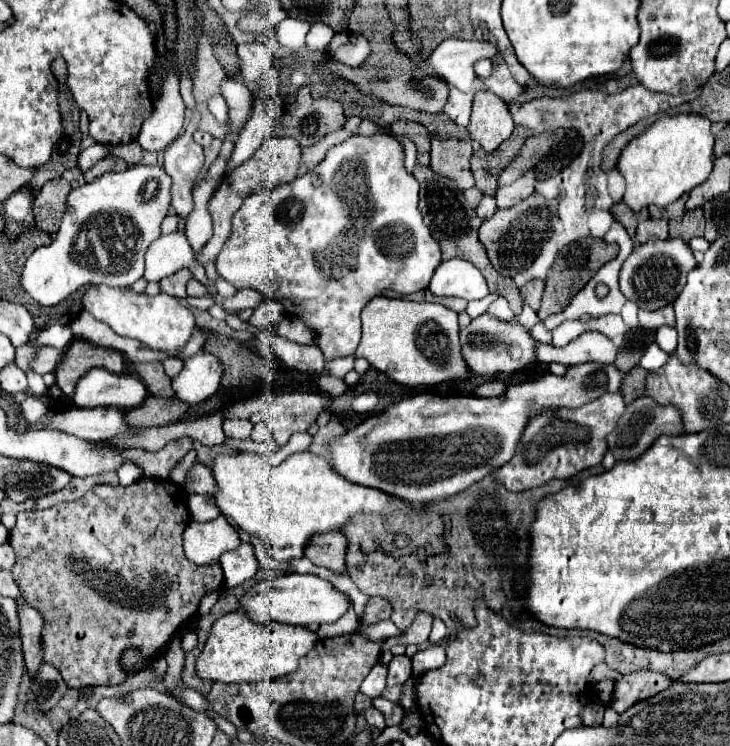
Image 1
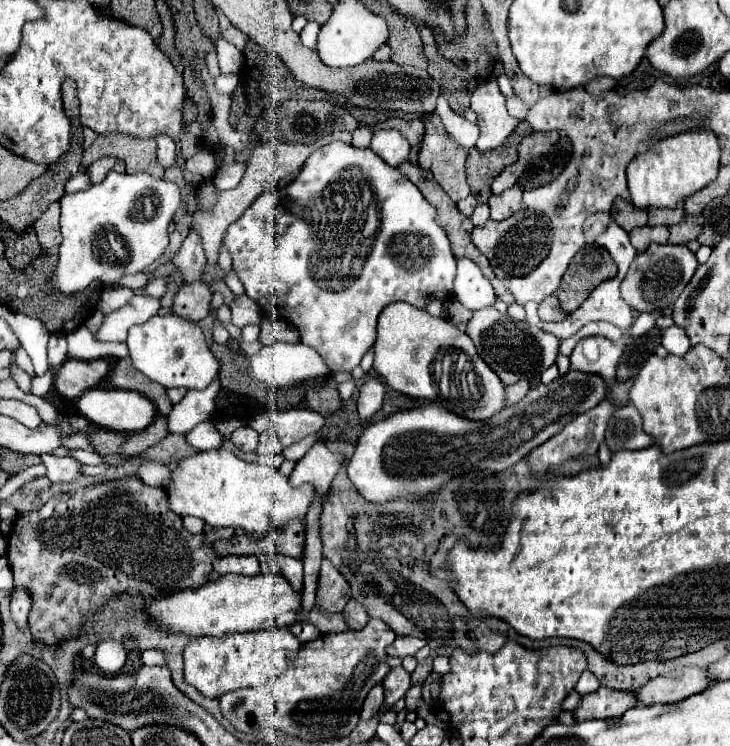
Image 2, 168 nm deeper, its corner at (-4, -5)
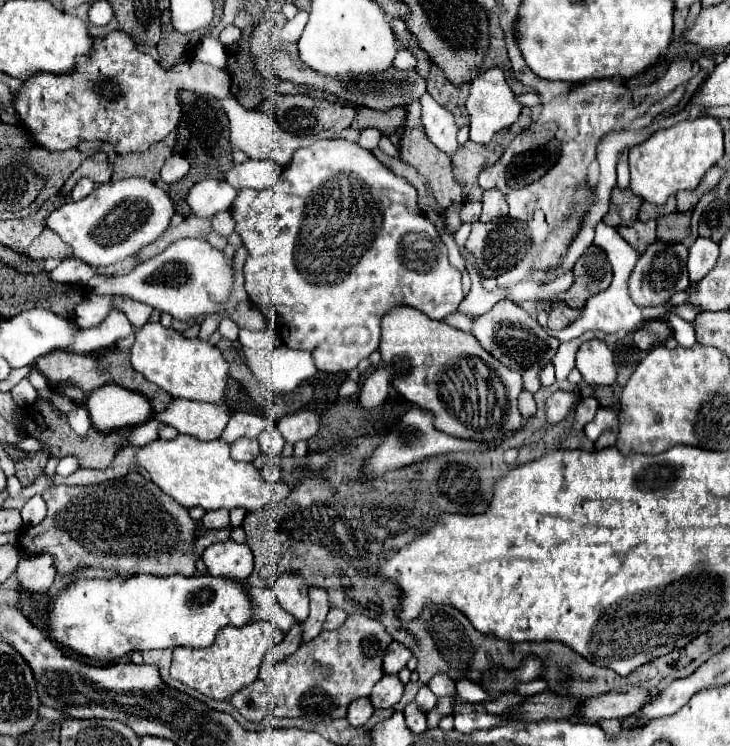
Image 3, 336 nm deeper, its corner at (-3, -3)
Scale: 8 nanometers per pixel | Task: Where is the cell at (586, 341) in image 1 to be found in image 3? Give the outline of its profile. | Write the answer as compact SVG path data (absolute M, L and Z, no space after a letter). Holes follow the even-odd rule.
M601 339L585 341L577 351L577 369L589 385L613 385L615 361L613 351Z

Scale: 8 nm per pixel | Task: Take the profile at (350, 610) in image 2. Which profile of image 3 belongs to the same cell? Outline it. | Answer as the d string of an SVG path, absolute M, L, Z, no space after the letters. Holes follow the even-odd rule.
M333 607L331 613L327 615L327 625L325 625L325 629L337 629L339 625L345 623L345 619L347 619L347 611L343 611L343 609L339 609L339 607Z

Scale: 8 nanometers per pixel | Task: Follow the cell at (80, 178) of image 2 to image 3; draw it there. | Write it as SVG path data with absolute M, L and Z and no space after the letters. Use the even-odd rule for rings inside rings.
M81 179L81 181L73 187L73 191L71 191L71 199L73 199L73 201L83 199L85 195L91 193L91 189L95 189L95 183L89 181L89 179Z

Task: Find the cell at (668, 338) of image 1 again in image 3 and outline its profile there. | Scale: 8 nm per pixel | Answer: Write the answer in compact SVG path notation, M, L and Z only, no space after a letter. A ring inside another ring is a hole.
M671 315L669 317L669 325L671 325L671 331L673 331L673 337L677 341L677 345L681 347L691 347L695 343L695 329L693 329L693 323L677 317L677 315Z

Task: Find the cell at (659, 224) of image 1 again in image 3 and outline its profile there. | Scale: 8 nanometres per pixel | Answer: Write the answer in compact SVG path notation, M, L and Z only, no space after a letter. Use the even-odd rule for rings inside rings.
M635 221L633 225L621 225L617 227L619 235L633 245L639 253L643 253L647 249L647 245L651 245L653 241L657 241L657 221Z

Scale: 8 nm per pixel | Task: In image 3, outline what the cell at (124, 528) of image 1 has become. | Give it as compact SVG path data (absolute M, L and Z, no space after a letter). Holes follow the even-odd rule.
M131 471L121 479L105 481L97 485L57 485L43 491L47 503L47 515L37 525L23 525L17 537L17 547L23 555L41 555L47 553L55 559L55 569L59 577L67 577L83 567L107 569L117 575L195 575L195 563L203 557L203 551L209 545L223 543L231 539L231 527L225 529L203 529L199 521L189 517L189 511L167 497L159 487L147 481L141 473Z

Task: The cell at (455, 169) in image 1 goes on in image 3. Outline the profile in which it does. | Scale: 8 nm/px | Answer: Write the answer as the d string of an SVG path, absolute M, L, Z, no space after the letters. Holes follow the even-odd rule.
M413 101L411 105L405 105L405 109L407 109L407 123L405 123L407 129L405 129L405 135L401 139L399 157L403 161L407 161L409 165L413 165L427 179L427 183L429 183L429 187L431 187L437 203L443 209L449 207L449 205L453 205L453 203L461 203L463 201L463 189L461 189L461 185L451 175L451 157L447 153L435 149L435 145L427 139L423 123L421 123L421 105L419 105L419 101Z

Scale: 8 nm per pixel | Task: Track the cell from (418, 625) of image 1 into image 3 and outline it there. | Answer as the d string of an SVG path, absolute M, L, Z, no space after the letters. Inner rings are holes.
M393 641L389 647L387 647L387 653L385 653L385 659L383 659L383 671L385 673L399 673L407 661L413 657L411 649L409 647L403 647L403 643L399 641Z

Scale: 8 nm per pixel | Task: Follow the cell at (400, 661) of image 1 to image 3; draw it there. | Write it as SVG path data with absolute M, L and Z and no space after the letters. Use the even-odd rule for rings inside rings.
M385 675L373 689L371 693L371 701L375 709L383 709L383 707L393 707L395 703L399 703L401 695L403 695L403 681L399 679L399 675Z

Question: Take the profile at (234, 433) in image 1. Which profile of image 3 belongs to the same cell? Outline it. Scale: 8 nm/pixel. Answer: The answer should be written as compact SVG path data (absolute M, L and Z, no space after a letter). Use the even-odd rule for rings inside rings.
M241 437L231 445L231 457L237 461L253 461L259 453L259 441L251 437Z

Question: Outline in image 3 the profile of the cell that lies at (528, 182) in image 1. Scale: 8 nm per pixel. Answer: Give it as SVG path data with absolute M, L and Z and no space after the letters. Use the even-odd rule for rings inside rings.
M491 189L491 191L485 191L483 193L483 211L481 211L481 221L487 223L495 217L503 217L509 213L509 205L507 205L507 199L505 195L499 191L499 189Z

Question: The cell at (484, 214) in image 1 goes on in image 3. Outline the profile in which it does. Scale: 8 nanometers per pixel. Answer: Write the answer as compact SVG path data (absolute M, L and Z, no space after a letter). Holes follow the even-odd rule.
M465 203L465 207L461 209L463 223L473 223L479 219L479 215L481 215L481 203Z

